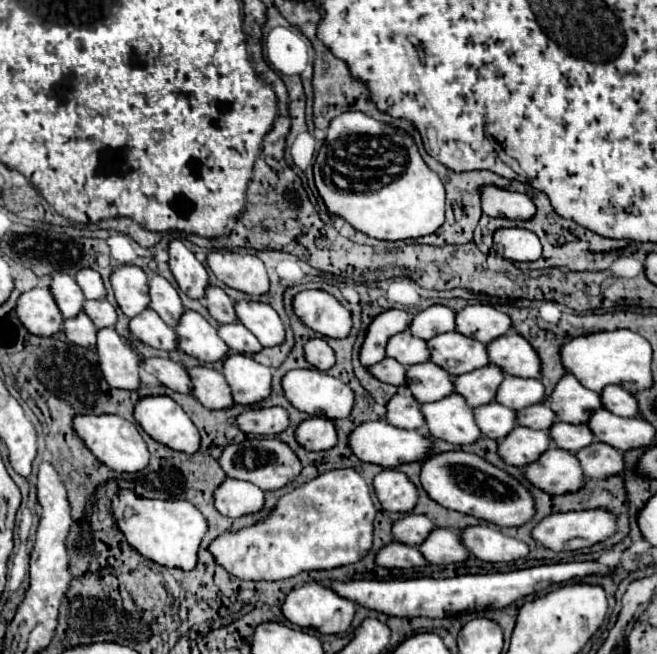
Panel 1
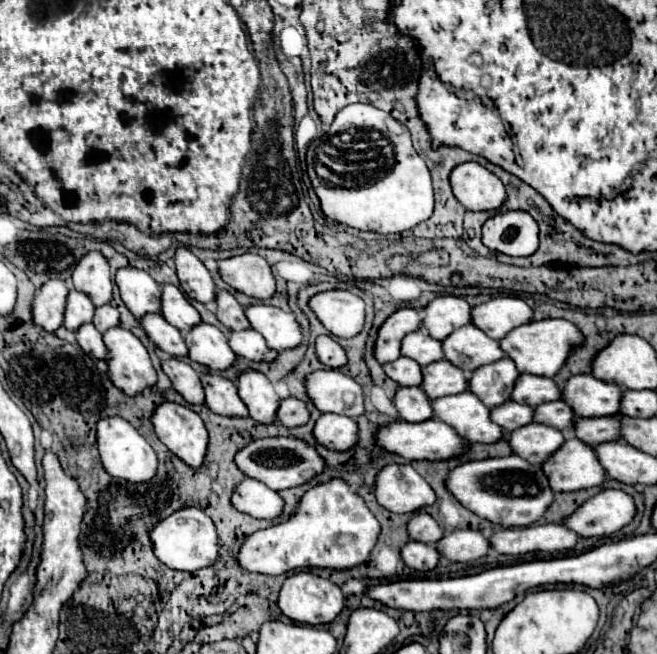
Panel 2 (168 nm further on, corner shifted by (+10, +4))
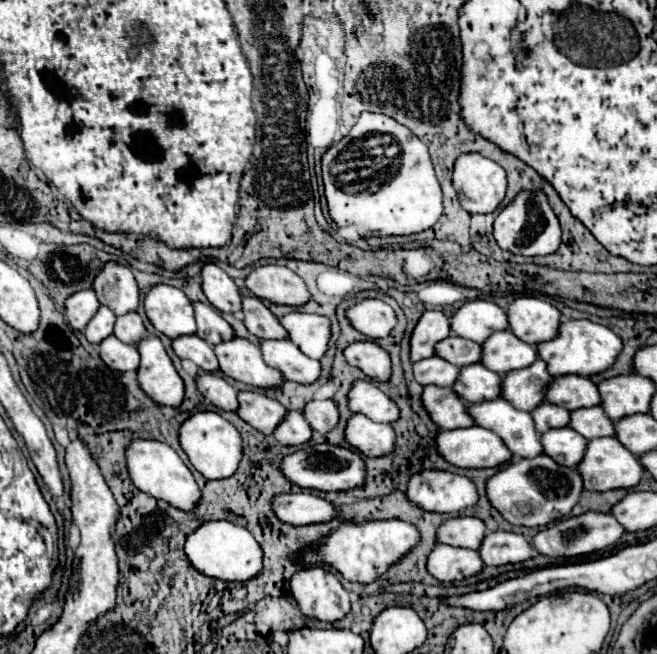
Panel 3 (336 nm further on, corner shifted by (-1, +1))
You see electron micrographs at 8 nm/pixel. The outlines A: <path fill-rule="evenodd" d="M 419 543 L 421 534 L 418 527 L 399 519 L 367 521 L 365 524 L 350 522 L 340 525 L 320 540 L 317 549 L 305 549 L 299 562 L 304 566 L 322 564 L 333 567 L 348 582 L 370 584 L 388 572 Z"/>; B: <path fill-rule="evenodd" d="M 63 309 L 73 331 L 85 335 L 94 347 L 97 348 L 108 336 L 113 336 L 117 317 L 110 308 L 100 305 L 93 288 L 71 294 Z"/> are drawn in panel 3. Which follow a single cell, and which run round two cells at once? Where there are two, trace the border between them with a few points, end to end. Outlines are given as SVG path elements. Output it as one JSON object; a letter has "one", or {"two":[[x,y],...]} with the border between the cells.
{"A":"one","B":{"two":[[101,305],[90,319],[80,332]]}}

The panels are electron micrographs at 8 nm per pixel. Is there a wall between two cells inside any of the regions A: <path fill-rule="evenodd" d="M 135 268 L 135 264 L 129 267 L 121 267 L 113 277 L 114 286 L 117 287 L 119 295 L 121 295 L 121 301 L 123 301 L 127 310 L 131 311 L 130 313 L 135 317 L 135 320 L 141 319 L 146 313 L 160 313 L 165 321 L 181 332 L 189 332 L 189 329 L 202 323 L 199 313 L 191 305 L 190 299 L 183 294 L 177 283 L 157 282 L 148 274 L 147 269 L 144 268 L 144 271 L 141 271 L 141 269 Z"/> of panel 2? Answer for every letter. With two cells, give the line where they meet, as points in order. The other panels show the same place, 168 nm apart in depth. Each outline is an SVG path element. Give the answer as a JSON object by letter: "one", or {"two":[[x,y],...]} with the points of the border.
{"A":{"two":[[160,282],[159,297],[160,312]]}}

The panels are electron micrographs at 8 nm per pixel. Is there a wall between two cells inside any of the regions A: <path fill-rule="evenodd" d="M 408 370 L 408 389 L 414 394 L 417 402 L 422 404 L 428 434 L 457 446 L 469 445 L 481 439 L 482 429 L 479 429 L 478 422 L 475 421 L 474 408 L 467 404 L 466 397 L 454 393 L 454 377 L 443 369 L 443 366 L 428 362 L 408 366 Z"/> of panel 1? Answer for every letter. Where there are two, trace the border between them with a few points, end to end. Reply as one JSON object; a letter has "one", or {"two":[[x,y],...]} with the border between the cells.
{"A":{"two":[[453,393],[443,396],[438,400],[422,404]]}}

